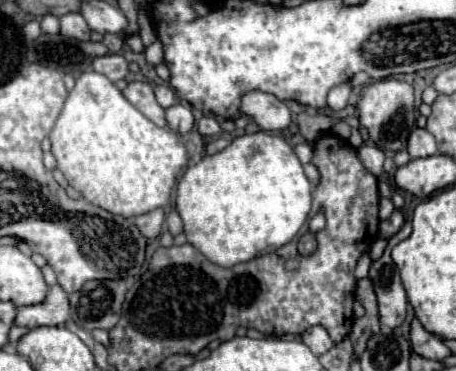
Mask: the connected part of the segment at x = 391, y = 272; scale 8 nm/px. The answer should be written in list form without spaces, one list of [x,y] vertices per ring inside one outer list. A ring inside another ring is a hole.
[[[405,221],[403,227],[389,239],[389,245],[383,257],[371,263],[371,271],[369,271],[369,277],[373,281],[377,301],[379,301],[381,325],[389,329],[397,329],[399,325],[403,325],[407,317],[407,293],[403,289],[399,271],[391,259],[391,249],[403,239],[407,239],[409,235],[411,235],[411,225]]]

